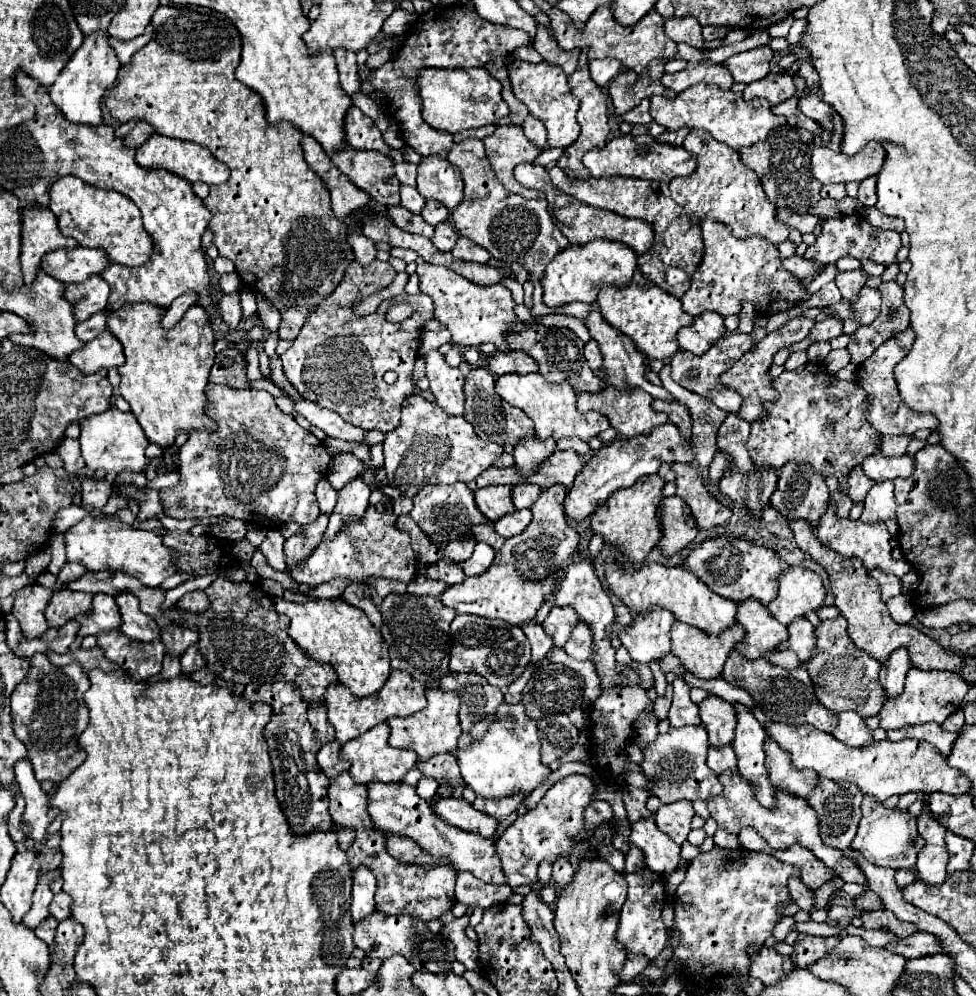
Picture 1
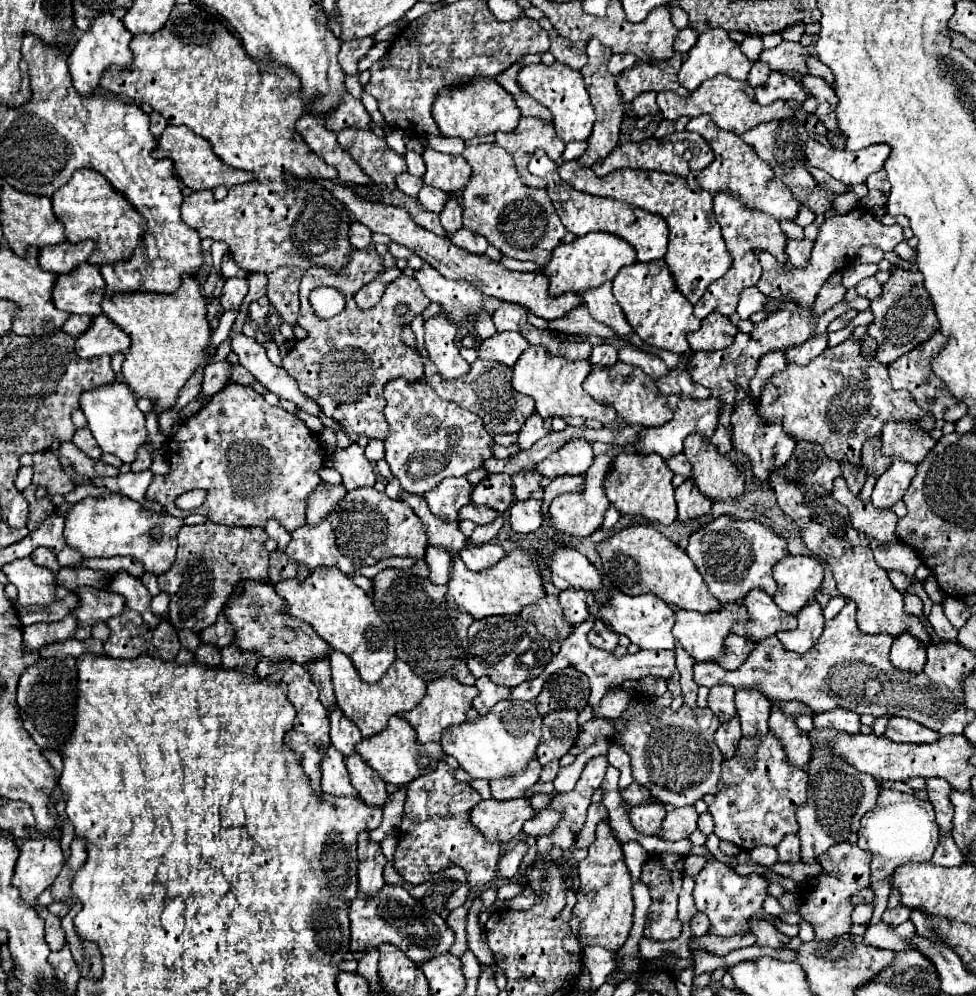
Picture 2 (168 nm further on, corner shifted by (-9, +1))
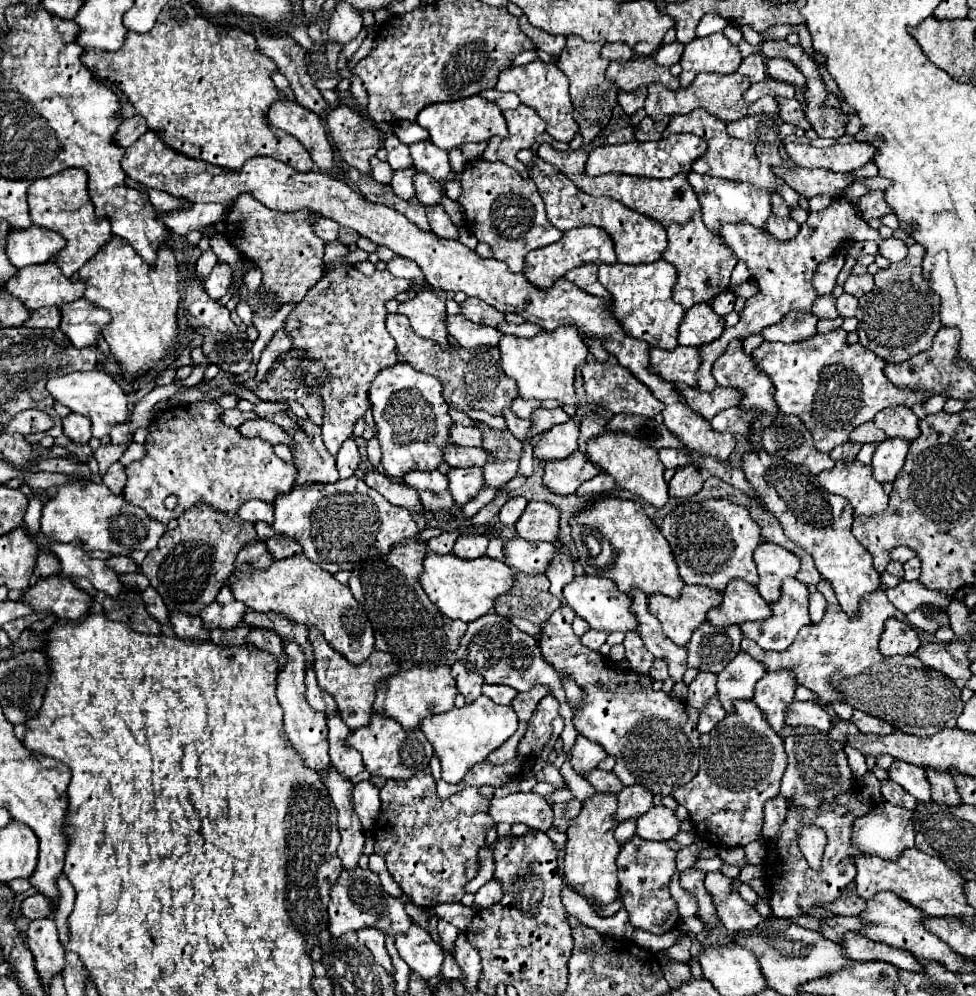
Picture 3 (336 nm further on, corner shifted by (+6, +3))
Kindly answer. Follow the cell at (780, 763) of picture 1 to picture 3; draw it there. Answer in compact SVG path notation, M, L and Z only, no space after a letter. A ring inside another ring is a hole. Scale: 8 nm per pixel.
M793 670L767 672L755 684L753 700L763 710L767 722L773 726L775 732L779 732L785 726L785 712L789 702L793 702L795 688L797 688L797 682L793 676Z

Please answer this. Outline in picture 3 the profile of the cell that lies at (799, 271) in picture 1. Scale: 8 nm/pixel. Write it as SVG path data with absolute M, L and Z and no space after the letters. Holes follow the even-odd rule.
M771 214L765 222L765 230L771 232L771 236L777 240L791 240L799 232L799 224L793 218L779 218Z

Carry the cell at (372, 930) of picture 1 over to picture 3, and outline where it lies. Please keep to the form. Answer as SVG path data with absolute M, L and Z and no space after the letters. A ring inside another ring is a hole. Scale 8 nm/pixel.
M355 868L355 870L345 870L341 872L341 876L337 878L335 886L331 888L331 902L329 902L329 930L333 936L343 936L347 930L361 930L361 928L379 928L381 932L389 932L393 936L397 936L397 932L405 932L405 928L411 928L411 918L405 914L403 910L403 902L399 902L397 898L391 898L381 882L377 872L373 870L363 870L363 868Z

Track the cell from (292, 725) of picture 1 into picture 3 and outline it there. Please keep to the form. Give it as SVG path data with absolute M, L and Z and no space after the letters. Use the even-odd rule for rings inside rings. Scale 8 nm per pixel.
M251 628L247 634L247 642L255 644L257 648L263 648L267 652L271 652L279 660L279 670L287 662L287 656L281 650L281 638L275 634L275 630L263 630L263 628Z

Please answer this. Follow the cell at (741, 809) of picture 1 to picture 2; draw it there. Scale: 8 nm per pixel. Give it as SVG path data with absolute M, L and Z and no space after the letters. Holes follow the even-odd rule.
M774 734L764 738L742 738L736 756L722 762L718 792L704 796L708 812L714 816L714 834L720 840L734 842L738 848L776 846L786 834L798 832L796 812L806 804L808 774L798 766L784 762L784 750Z

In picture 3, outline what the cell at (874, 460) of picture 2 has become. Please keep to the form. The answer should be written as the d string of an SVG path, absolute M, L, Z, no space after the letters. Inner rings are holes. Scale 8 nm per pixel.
M865 422L865 424L857 426L851 432L851 442L861 442L861 444L867 444L867 442L883 442L885 438L887 438L885 432L881 432L873 422Z

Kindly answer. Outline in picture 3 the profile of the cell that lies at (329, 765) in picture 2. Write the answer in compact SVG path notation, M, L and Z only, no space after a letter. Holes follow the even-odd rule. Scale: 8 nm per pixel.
M283 640L283 652L287 664L281 668L277 678L277 698L285 710L285 734L291 740L293 748L301 754L305 764L317 772L323 772L329 766L329 744L327 744L327 718L323 712L313 710L305 698L305 654L295 640Z

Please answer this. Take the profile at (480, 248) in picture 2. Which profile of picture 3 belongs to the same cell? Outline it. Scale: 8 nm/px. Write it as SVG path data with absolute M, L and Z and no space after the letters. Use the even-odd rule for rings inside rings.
M425 206L425 214L427 214L427 220L429 220L429 226L431 230L441 236L441 238L451 238L451 240L457 240L457 230L459 226L451 222L451 218L447 216L447 212L443 210L443 206Z

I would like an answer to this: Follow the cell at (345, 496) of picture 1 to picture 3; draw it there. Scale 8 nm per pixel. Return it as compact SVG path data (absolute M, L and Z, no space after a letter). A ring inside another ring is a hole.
M353 438L345 440L343 446L339 448L339 454L337 454L337 470L339 470L339 478L349 478L355 474L357 470L357 464L359 464L359 450L357 450L357 444Z

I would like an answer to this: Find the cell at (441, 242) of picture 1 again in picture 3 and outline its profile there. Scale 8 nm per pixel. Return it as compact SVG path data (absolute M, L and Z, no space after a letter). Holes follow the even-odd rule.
M415 170L413 176L413 186L415 186L415 196L423 206L433 206L439 204L441 200L441 182L433 180L429 174Z

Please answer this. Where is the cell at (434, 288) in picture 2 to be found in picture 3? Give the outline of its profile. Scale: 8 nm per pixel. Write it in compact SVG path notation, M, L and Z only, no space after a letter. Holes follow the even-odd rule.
M393 256L389 262L387 262L387 270L397 276L397 278L407 278L411 282L415 282L417 286L425 286L425 278L421 276L421 270L417 268L417 264L413 264L413 260L405 260L401 256Z

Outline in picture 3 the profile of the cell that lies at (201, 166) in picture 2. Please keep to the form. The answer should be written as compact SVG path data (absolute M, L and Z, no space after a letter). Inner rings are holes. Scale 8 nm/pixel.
M145 132L133 146L129 146L123 154L123 160L121 160L121 168L125 170L125 174L137 182L141 182L143 186L147 188L155 188L155 190L163 190L163 192L169 192L171 196L175 198L183 198L183 200L189 200L189 202L219 202L219 204L233 204L241 194L251 194L255 200L259 200L263 206L271 208L271 210L277 210L277 212L299 212L299 210L309 210L317 216L323 216L323 218L329 218L329 220L335 220L339 226L349 226L353 228L357 234L369 238L371 242L375 244L381 244L381 246L387 246L389 250L393 250L397 256L403 256L403 258L409 258L413 262L417 262L417 266L421 268L421 272L425 274L425 282L435 288L435 290L443 290L443 292L465 292L467 296L473 296L473 298L479 298L483 302L487 302L489 306L501 310L501 312L517 312L521 314L527 322L533 322L537 326L541 326L543 330L555 330L559 326L577 326L581 334L585 334L587 338L597 338L597 340L605 340L607 336L611 338L613 336L613 344L609 344L609 354L617 356L619 362L631 370L651 392L655 398L659 398L663 404L665 404L665 410L663 410L663 420L665 420L665 426L677 434L677 438L687 446L687 450L695 450L695 452L703 452L705 456L717 456L719 460L727 460L729 454L733 452L735 448L735 436L733 434L721 434L721 432L715 432L711 428L711 422L705 420L699 412L691 410L687 404L685 404L685 398L677 392L675 384L673 382L667 382L663 380L661 376L653 376L651 372L651 366L649 366L649 344L643 342L643 340L637 340L633 336L629 336L623 326L619 324L619 320L615 318L613 310L611 310L611 300L605 300L605 298L599 298L599 296L591 296L583 290L579 290L575 284L571 284L569 280L561 278L557 280L551 288L547 290L541 290L533 284L529 284L529 280L525 280L525 276L521 272L509 272L509 268L505 268L505 264L501 264L499 260L493 260L493 258L481 258L475 254L475 250L463 246L459 240L445 240L445 238L439 238L435 236L433 232L423 232L421 228L417 228L411 220L407 220L403 214L397 214L393 208L387 208L383 204L373 204L369 200L365 200L361 194L357 194L355 190L351 190L345 182L341 180L335 180L331 178L329 174L325 172L297 172L293 168L289 168L287 164L281 164L279 160L273 160L273 158L265 158L265 156L255 156L251 158L241 170L227 170L227 168L221 168L221 166L213 166L213 164L207 164L207 162L201 162L201 160L193 160L193 158L187 158L187 156L181 156L181 154L175 154L171 152L171 148L167 148L161 138L155 134L155 132Z

